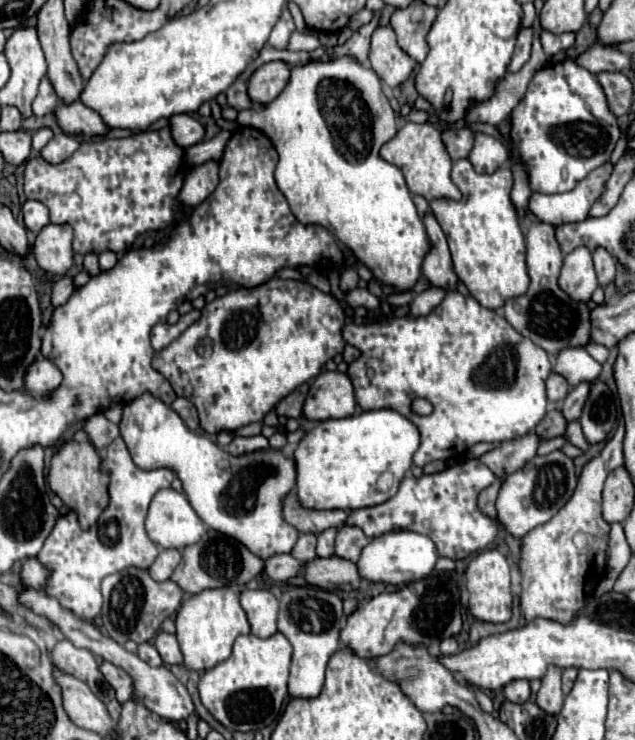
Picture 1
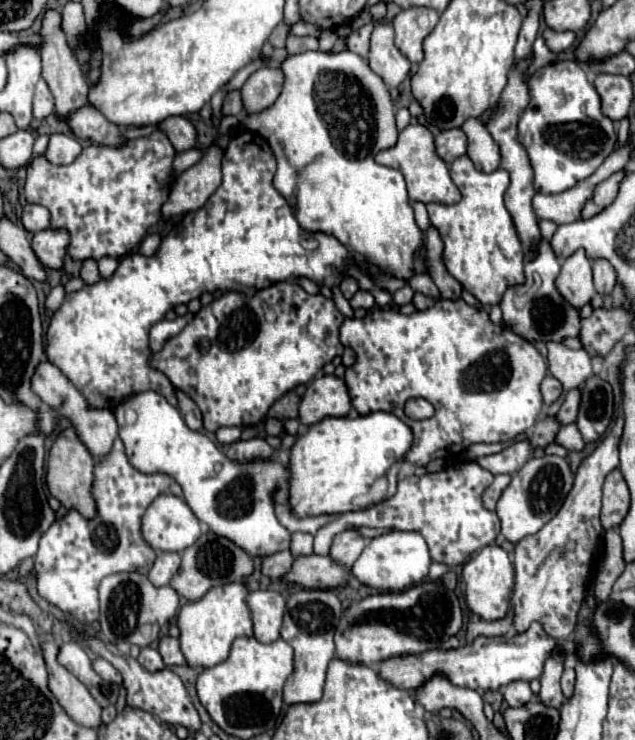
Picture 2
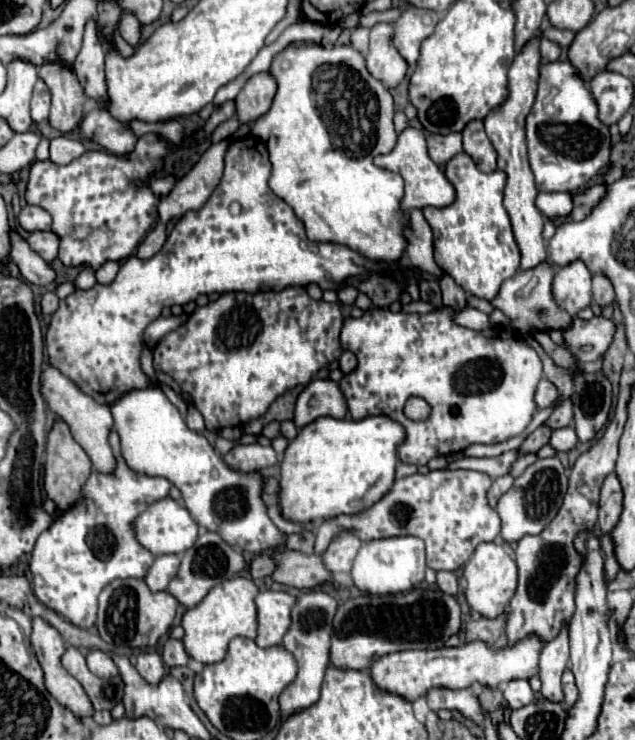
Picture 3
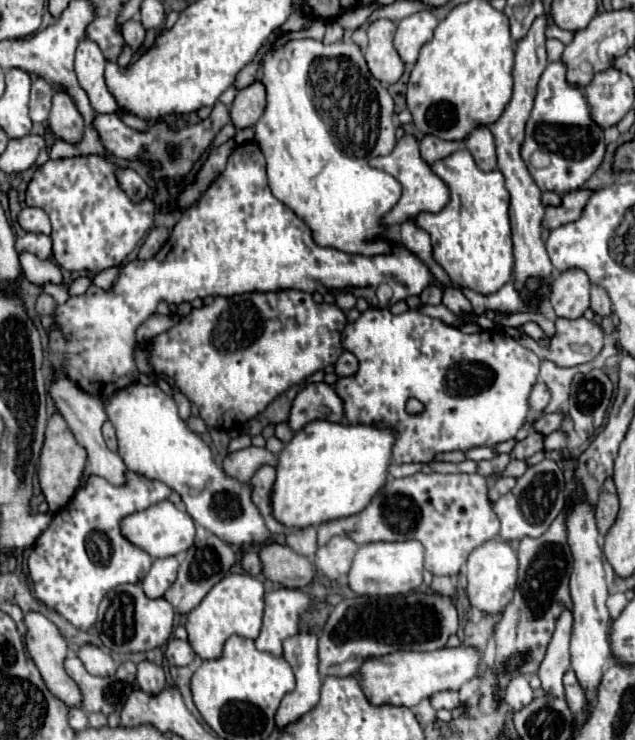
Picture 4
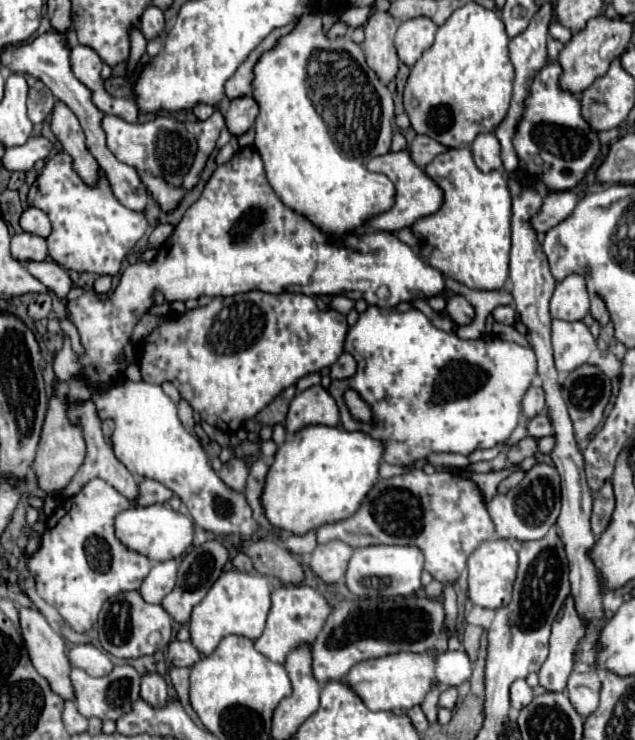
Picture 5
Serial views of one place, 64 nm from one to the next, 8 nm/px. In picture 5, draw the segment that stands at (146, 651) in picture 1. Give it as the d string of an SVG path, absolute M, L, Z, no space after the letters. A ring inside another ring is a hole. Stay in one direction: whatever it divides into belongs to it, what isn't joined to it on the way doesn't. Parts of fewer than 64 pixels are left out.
M144 672L142 674L142 692L140 692L140 696L152 706L166 704L168 688L166 688L164 678L156 672Z

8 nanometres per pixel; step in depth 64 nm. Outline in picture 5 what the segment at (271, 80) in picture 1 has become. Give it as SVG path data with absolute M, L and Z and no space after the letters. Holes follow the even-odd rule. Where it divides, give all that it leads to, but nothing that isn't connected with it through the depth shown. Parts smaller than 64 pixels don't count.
M242 96L234 98L226 116L226 126L234 136L244 134L256 120L258 116L258 102L252 96ZM252 120L252 122L250 122Z

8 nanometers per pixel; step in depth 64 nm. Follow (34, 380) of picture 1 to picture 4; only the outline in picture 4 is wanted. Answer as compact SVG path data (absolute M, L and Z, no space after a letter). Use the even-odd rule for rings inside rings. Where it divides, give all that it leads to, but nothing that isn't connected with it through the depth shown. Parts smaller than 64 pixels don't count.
M54 378L52 384L48 386L48 394L52 396L52 400L56 404L56 410L62 414L62 418L70 426L70 430L76 436L78 444L84 446L86 452L88 452L88 464L86 464L86 472L84 472L82 482L86 482L88 476L96 474L96 476L106 478L110 484L124 484L124 480L126 480L126 474L124 474L126 472L126 466L124 466L122 458L116 452L108 450L108 446L106 446L106 442L102 438L102 426L108 420L108 414L104 410L102 400L98 400L92 394L86 394L84 390L80 390L68 378Z

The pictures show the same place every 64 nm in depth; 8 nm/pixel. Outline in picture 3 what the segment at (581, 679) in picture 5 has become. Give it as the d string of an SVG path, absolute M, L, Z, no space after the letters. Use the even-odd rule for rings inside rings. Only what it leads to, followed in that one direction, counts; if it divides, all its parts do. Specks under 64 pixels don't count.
M566 670L564 676L562 676L562 690L564 690L564 702L566 706L574 706L576 698L578 698L578 690L576 690L576 684L574 684L574 676L572 676L572 670Z

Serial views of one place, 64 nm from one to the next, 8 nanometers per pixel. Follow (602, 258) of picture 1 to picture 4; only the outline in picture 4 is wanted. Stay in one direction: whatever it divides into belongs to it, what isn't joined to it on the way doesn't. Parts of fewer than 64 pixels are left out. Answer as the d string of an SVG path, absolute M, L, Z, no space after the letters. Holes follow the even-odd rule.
M594 284L592 286L592 298L590 298L590 308L596 312L596 314L600 314L600 316L608 316L612 310L612 304L610 304L610 296L608 296L608 292L602 288L602 286L598 286L598 284Z

